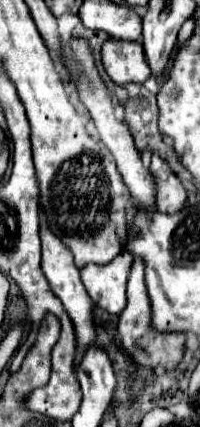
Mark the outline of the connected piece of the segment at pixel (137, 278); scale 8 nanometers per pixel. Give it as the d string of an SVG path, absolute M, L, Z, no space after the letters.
M134 259L130 277L128 277L128 305L120 313L118 319L118 337L122 341L122 347L132 355L132 359L150 369L162 369L162 371L174 371L184 355L184 333L156 333L150 327L150 299L146 293L146 283L144 283L144 263L140 259Z

